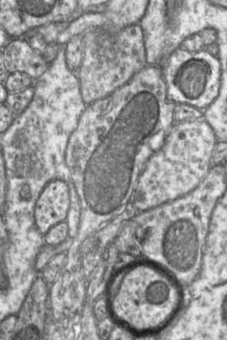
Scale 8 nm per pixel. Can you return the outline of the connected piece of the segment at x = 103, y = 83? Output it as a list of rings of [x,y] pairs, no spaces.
[[[133,24],[121,30],[94,29],[82,35],[84,57],[77,77],[83,101],[89,105],[112,94],[147,66],[143,30]]]

